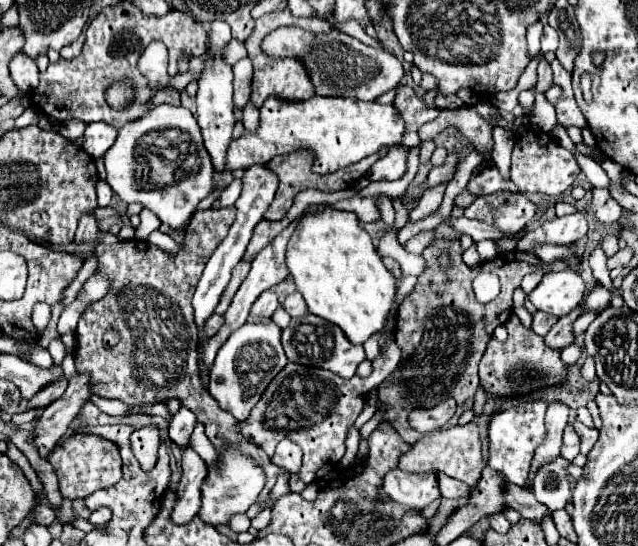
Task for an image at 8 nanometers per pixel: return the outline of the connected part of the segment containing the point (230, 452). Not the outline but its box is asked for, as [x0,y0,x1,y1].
[197,445,265,527]

